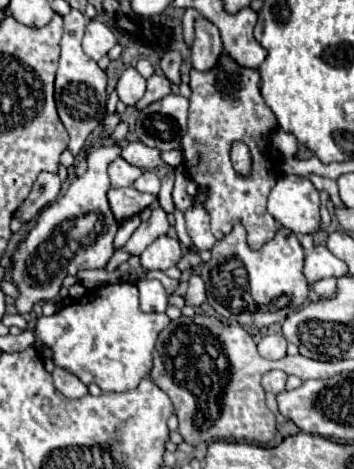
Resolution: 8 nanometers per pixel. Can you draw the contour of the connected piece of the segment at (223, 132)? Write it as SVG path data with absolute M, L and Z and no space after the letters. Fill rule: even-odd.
M223 52L217 64L207 70L191 70L191 108L189 130L179 142L179 150L185 158L189 178L197 184L197 194L205 194L207 200L199 202L209 218L211 232L217 240L227 236L235 224L243 224L247 230L247 244L251 250L259 250L265 242L275 238L279 224L267 212L265 202L271 188L277 182L275 160L269 154L269 134L277 128L277 118L263 102L259 92L259 72L255 68L239 66L227 52ZM233 142L245 142L253 154L251 178L239 178L231 166L229 150Z

